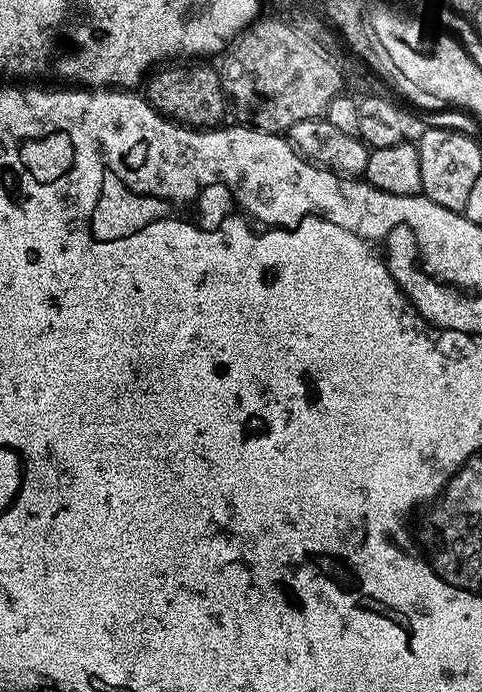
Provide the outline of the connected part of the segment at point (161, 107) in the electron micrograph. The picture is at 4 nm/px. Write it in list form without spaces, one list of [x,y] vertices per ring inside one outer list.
[[[168,62],[147,77],[146,99],[157,112],[189,128],[207,130],[217,127],[230,112],[230,101],[224,95],[219,71],[208,62]]]

